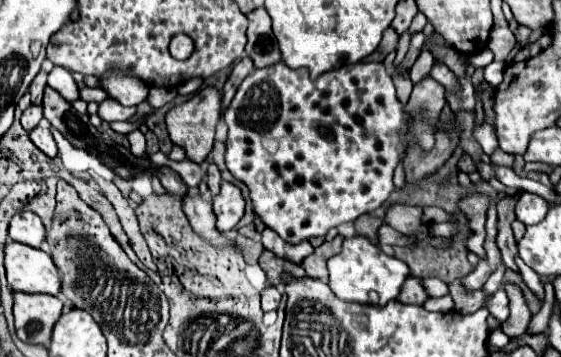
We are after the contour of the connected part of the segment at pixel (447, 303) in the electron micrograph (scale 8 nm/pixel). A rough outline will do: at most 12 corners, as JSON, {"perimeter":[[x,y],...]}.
{"perimeter":[[451,295],[427,299],[423,307],[427,311],[453,311]]}

